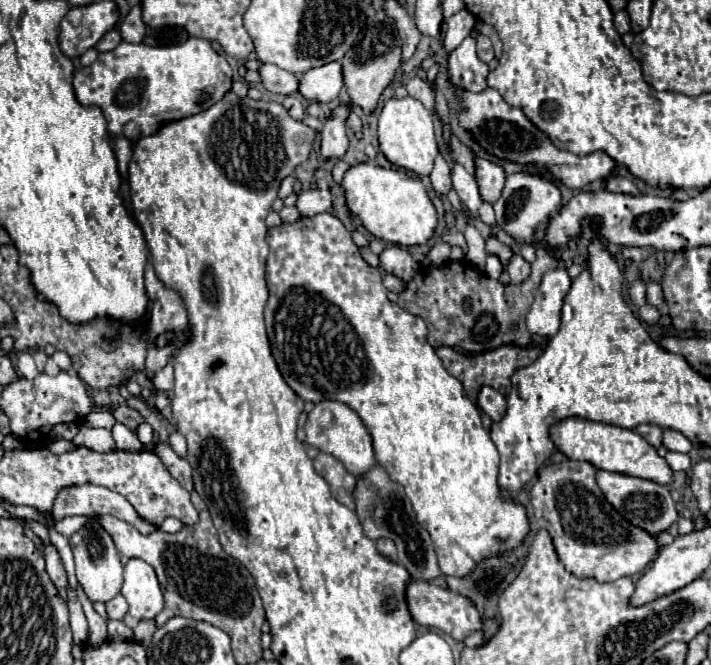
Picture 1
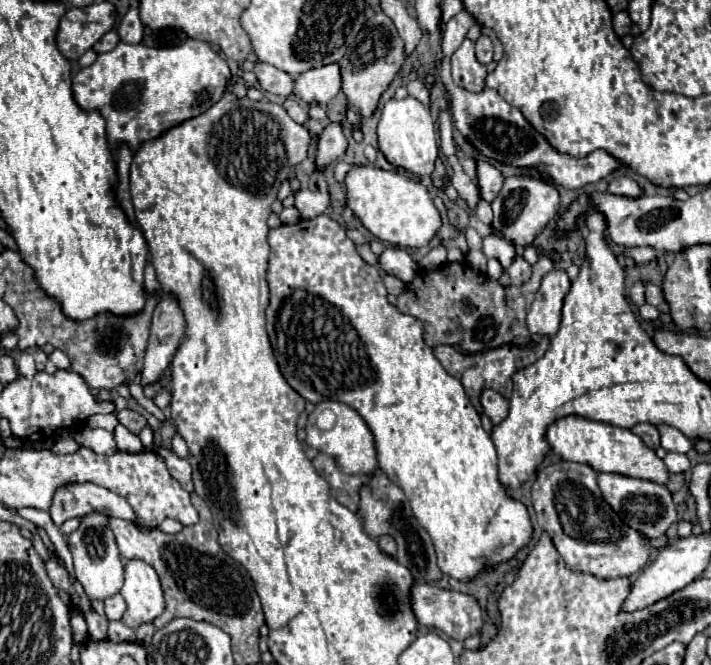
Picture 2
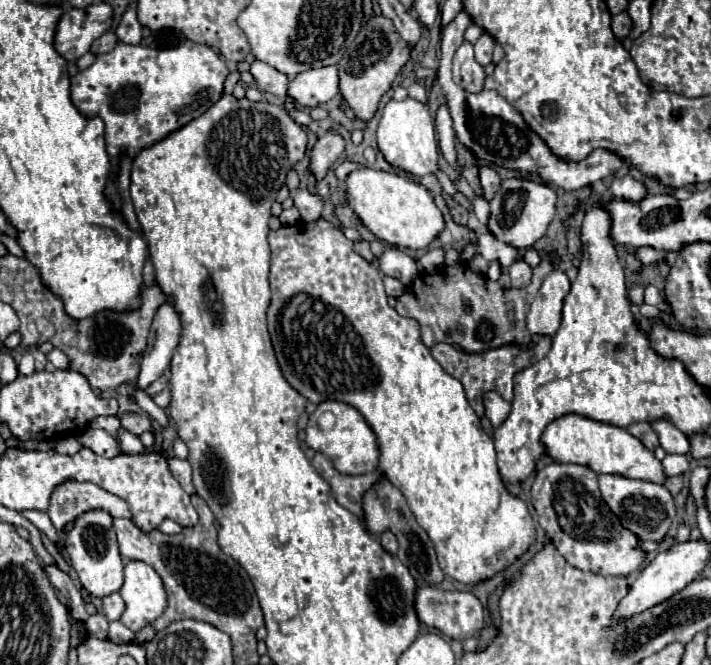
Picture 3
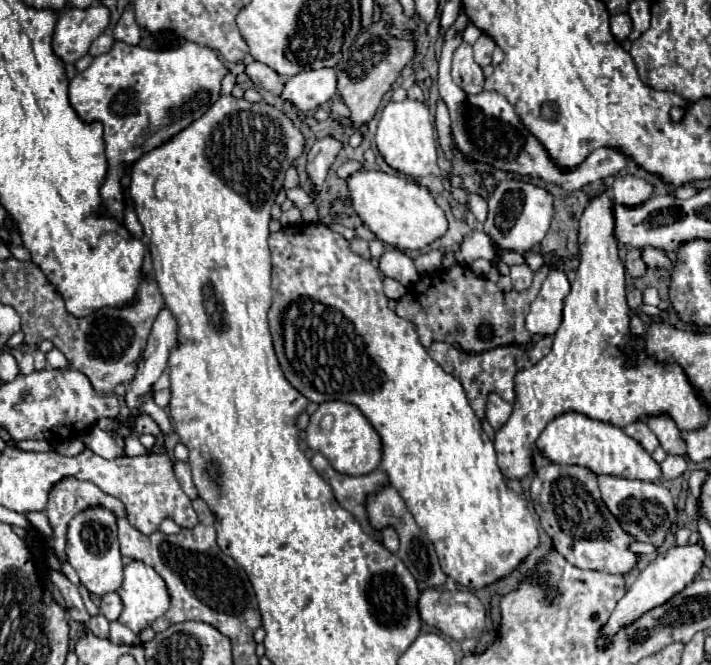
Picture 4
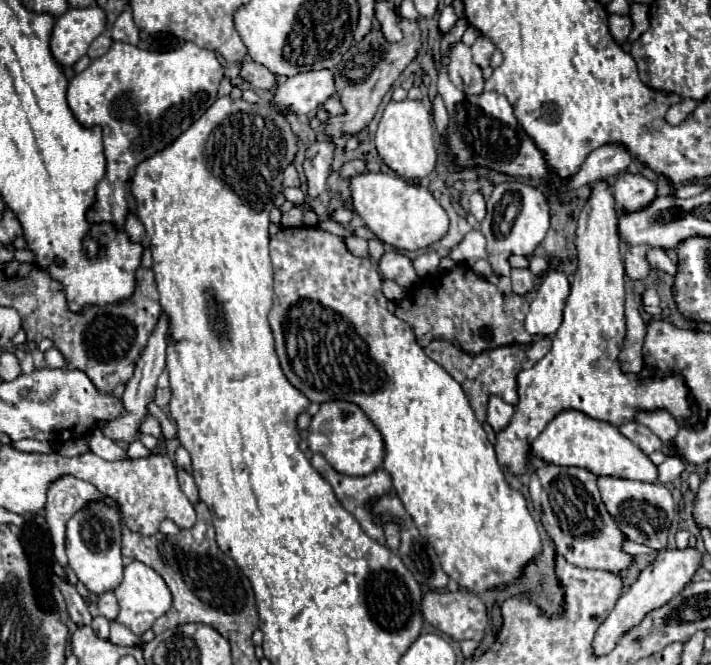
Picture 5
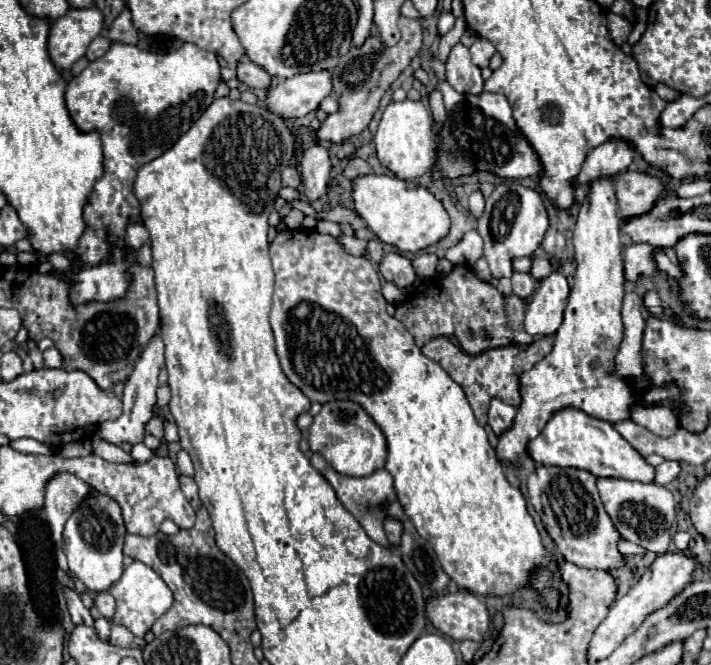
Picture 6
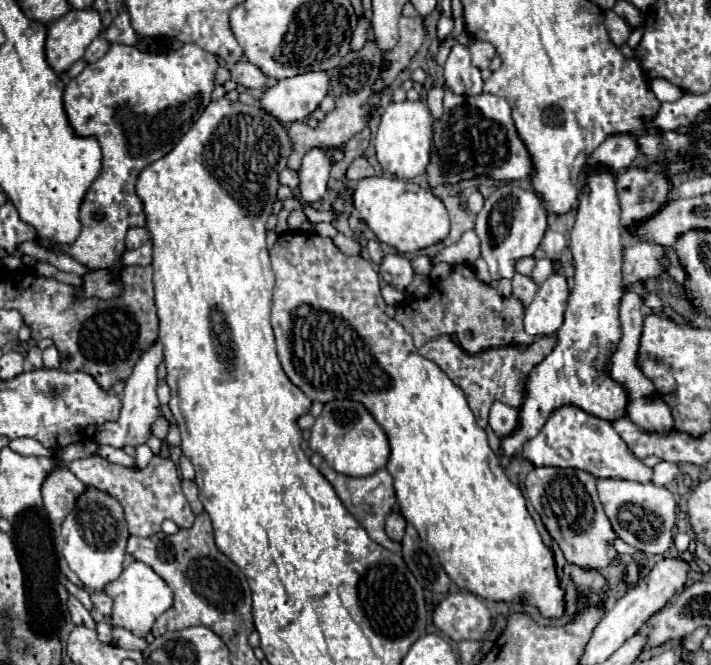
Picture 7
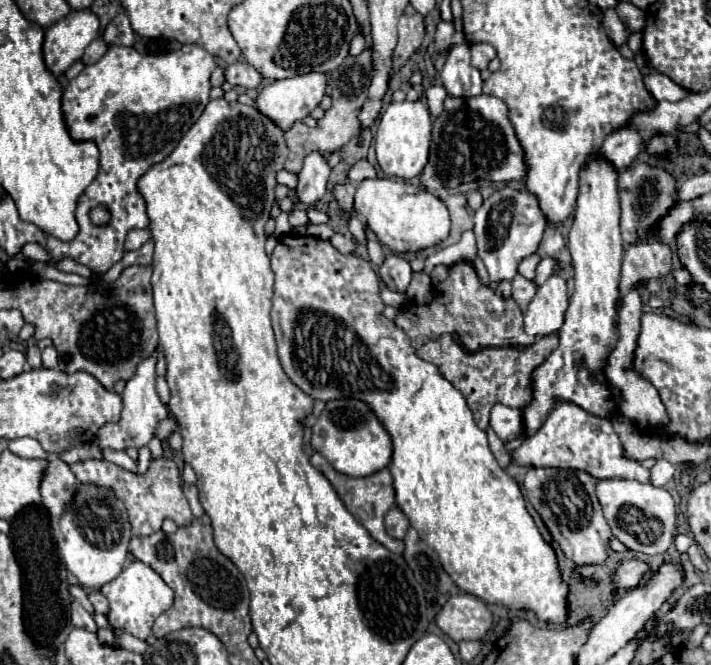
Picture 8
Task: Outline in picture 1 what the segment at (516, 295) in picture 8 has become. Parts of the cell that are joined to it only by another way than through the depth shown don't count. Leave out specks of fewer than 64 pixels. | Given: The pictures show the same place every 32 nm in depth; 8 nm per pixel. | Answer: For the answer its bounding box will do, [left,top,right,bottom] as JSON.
[508,254,530,284]

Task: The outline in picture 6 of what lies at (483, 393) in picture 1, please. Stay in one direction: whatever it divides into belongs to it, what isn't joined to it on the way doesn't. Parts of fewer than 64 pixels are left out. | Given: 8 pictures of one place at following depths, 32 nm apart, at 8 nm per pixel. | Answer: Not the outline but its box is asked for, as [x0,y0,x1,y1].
[488,398,516,436]

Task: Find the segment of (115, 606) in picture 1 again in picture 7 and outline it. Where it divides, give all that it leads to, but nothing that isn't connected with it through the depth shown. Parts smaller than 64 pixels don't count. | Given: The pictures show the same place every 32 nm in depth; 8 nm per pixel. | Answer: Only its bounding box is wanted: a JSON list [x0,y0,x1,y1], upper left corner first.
[90,592,112,618]

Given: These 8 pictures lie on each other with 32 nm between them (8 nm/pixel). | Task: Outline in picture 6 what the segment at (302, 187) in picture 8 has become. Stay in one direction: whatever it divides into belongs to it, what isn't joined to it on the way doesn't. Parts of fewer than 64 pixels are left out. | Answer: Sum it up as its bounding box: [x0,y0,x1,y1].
[302,144,332,200]

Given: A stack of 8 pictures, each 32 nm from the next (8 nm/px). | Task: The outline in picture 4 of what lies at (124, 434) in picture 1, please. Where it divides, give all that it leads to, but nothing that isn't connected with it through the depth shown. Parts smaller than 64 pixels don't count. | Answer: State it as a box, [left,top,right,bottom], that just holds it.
[124,436,148,456]

